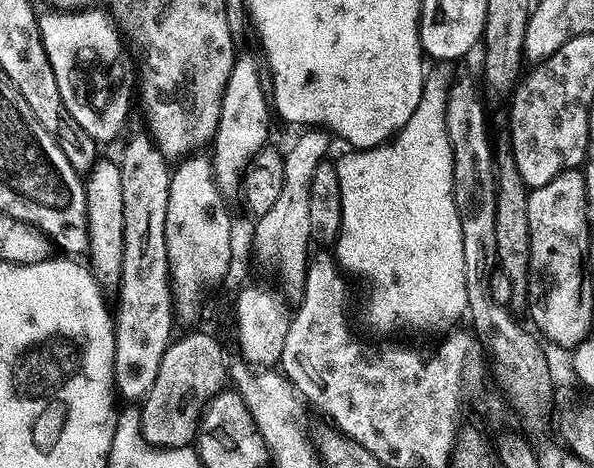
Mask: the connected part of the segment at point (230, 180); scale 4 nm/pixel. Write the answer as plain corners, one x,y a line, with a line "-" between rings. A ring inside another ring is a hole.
239,56
237,60
234,62
234,66
232,67
232,71
230,72
230,78
228,79
228,83
226,84
226,90
224,91
224,99
222,100
222,110
220,111
220,123
218,124
218,130
216,131
216,135
214,136
214,140
212,142
212,150
214,149
214,153
212,152
212,164
214,167
214,178
216,179
216,183
218,184
218,188
223,191
229,191
229,189
237,190
239,186
241,186
244,174
246,169
250,166
250,161
253,160
254,156
260,152
261,149
267,148
268,142
266,141
270,137
270,113
272,117
272,109
268,104
268,93
262,90
262,81
258,78
258,65
253,61
250,57
242,57

